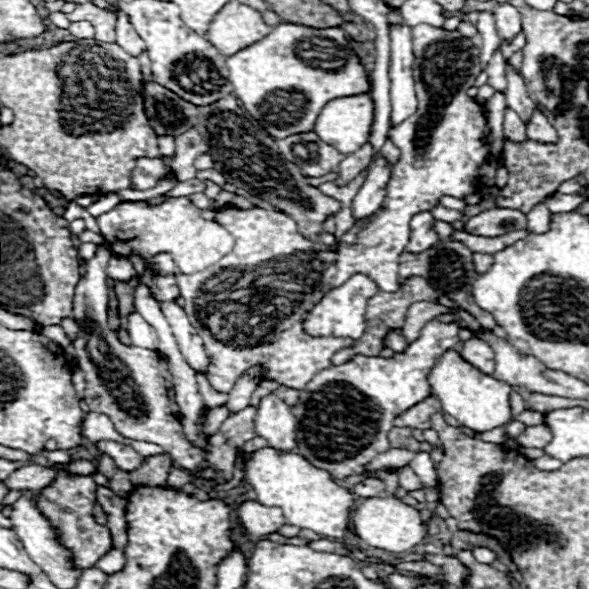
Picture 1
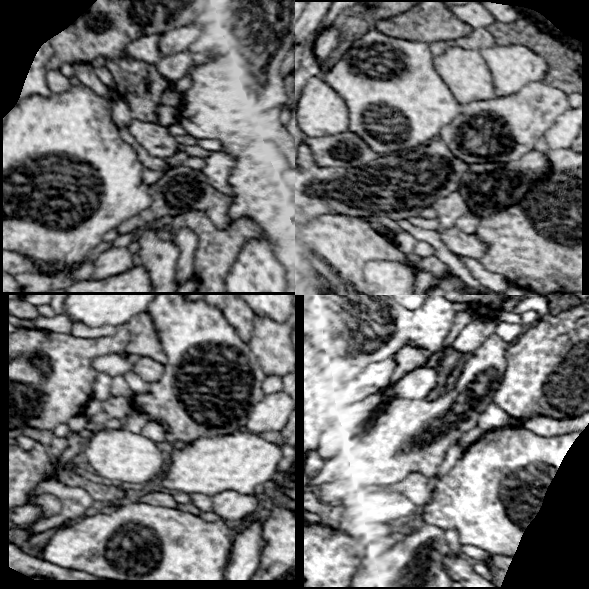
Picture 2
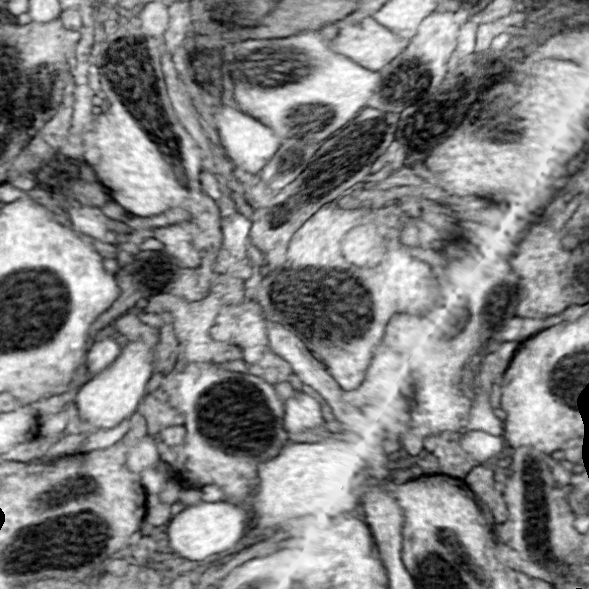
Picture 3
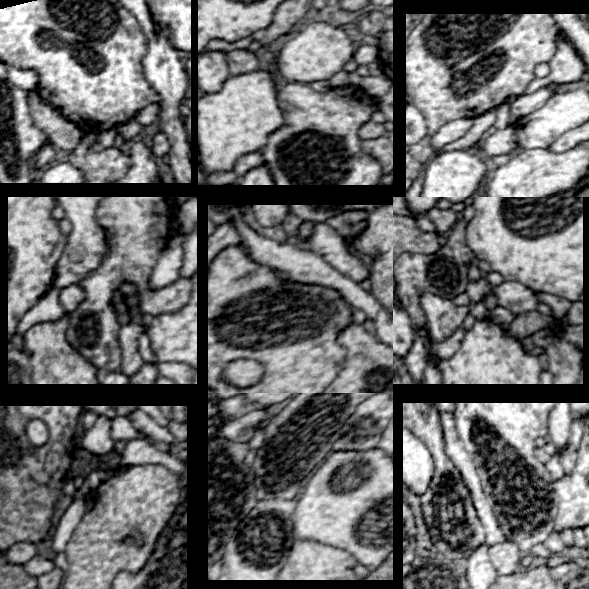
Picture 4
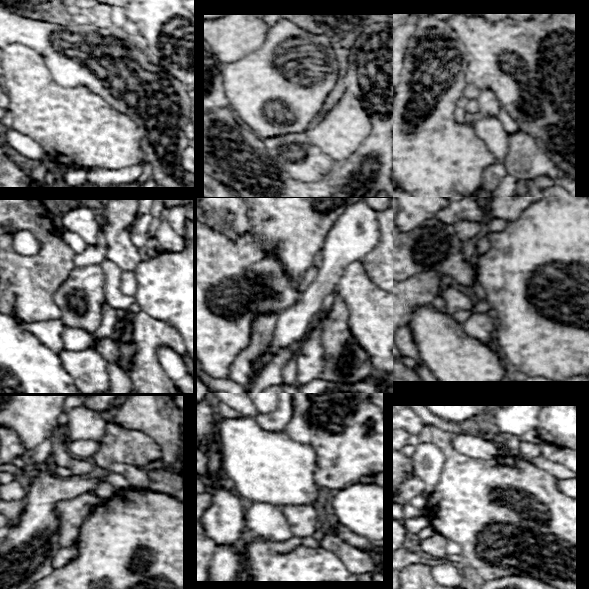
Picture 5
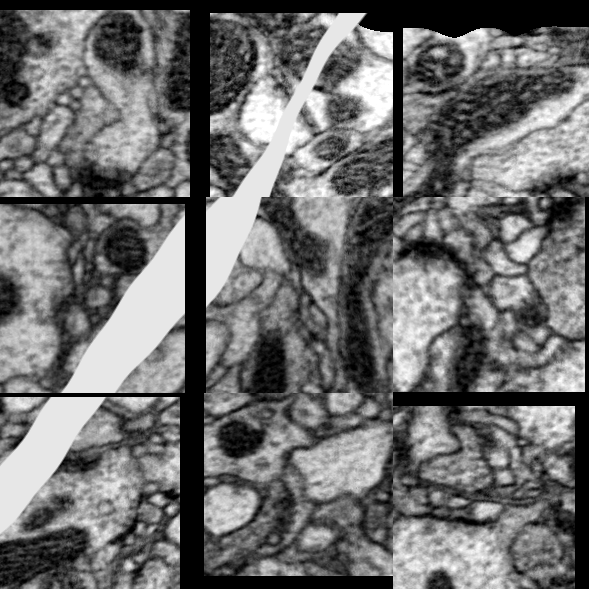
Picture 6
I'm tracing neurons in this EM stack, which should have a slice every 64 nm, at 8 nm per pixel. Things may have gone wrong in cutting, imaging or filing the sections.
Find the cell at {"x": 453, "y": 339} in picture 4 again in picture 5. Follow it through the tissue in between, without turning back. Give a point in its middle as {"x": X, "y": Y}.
{"x": 296, "y": 208}

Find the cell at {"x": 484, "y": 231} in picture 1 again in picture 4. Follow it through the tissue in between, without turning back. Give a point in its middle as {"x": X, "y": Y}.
{"x": 514, "y": 297}

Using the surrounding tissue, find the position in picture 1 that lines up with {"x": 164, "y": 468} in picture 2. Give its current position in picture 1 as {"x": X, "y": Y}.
{"x": 346, "y": 516}

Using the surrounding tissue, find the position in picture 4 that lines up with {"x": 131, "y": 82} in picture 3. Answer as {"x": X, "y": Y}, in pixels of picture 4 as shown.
{"x": 517, "y": 482}

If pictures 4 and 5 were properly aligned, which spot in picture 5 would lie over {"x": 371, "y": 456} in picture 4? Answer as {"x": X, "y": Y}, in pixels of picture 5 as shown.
{"x": 304, "y": 127}

